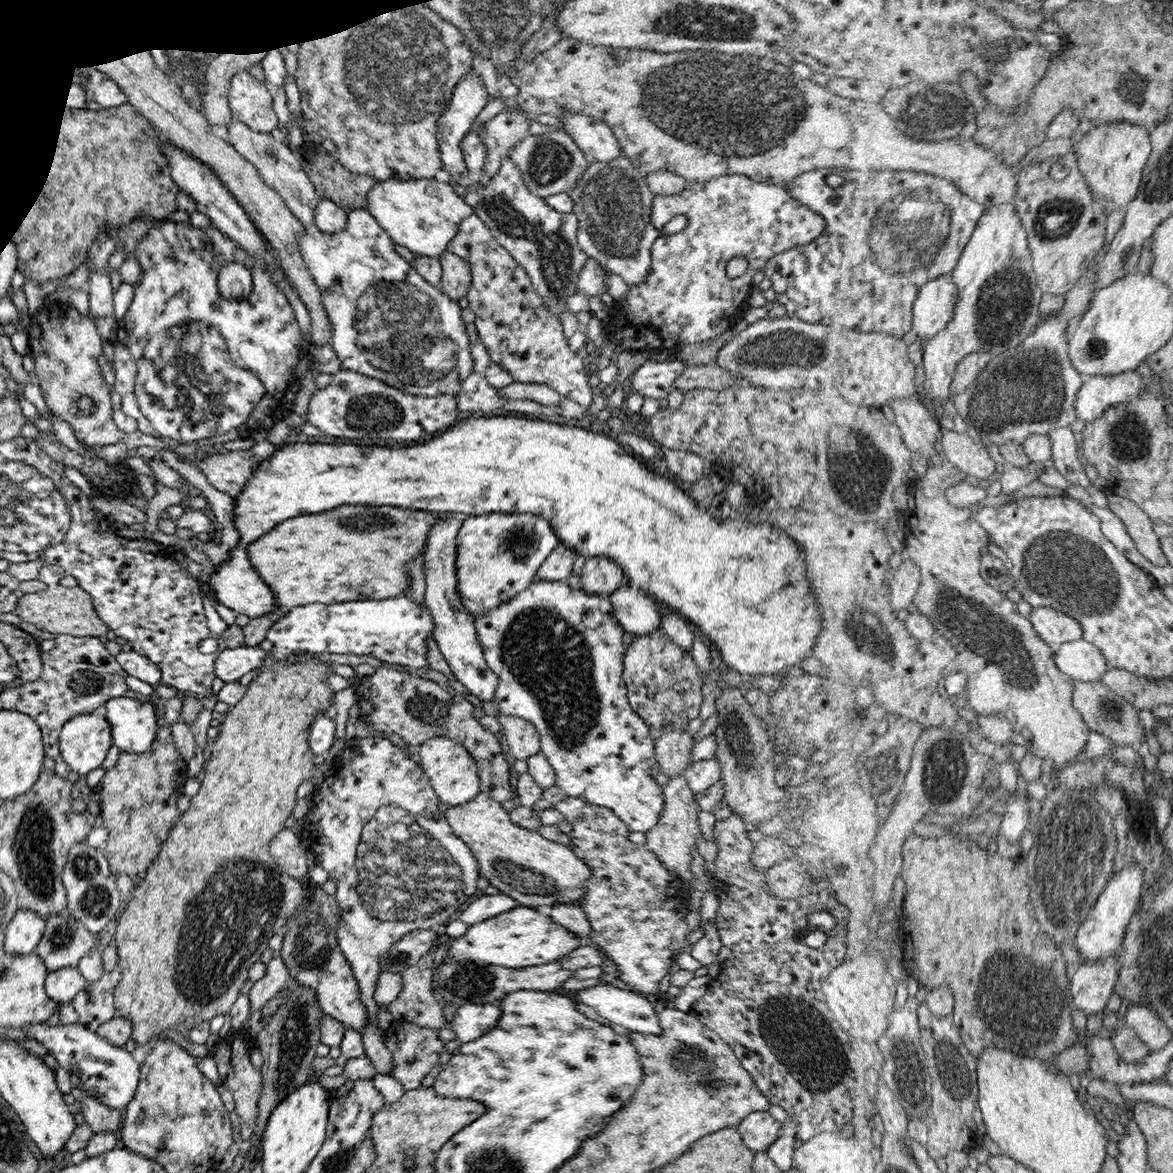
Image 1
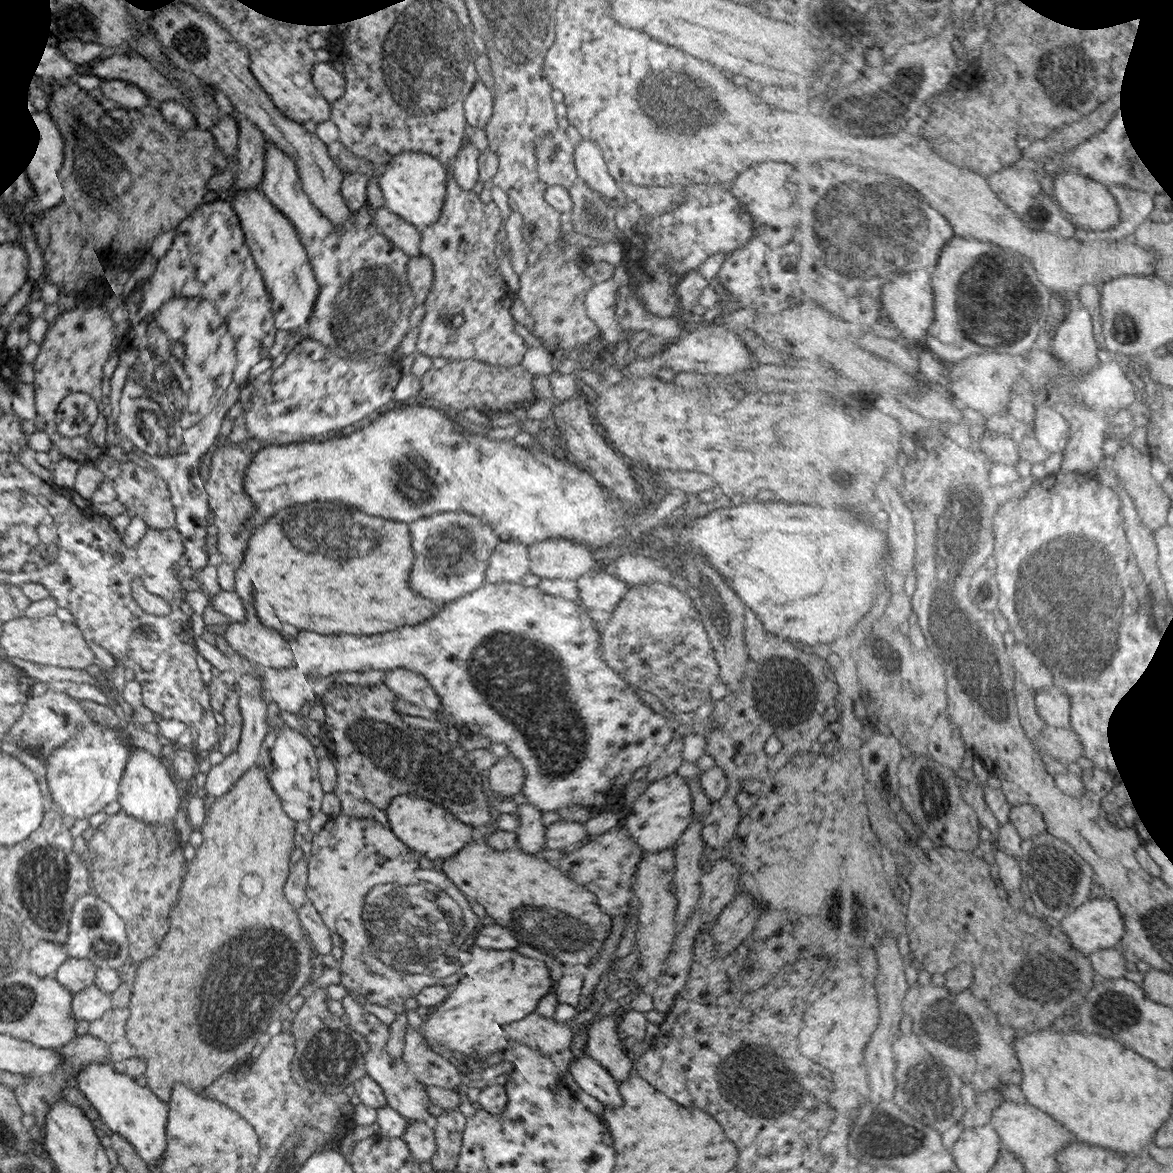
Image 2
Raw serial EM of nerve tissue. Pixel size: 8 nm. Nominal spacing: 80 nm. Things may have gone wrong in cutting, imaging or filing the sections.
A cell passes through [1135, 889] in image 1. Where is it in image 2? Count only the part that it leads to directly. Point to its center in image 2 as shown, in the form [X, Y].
[1100, 925]

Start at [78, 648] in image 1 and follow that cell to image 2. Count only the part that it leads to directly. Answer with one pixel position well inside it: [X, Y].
[49, 719]

